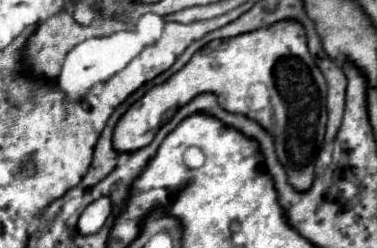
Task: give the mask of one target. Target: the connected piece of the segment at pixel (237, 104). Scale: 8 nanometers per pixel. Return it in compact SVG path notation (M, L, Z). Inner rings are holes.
M275 23L275 27L251 31L237 35L235 39L227 41L211 41L203 49L199 49L191 61L171 75L165 83L155 85L151 91L147 91L137 103L133 103L127 113L119 119L113 131L113 147L117 153L133 153L149 145L155 137L155 133L165 125L171 117L167 113L171 109L187 105L191 99L195 99L201 93L213 93L219 97L219 105L229 111L229 113L239 113L245 115L247 119L257 121L267 133L273 135L273 145L275 153L287 173L287 183L295 191L307 191L315 179L315 159L319 155L319 149L323 145L323 135L325 135L325 123L327 123L327 109L325 109L325 99L327 99L327 85L325 79L315 65L313 57L309 55L307 49L307 39L305 39L305 29L299 23Z

